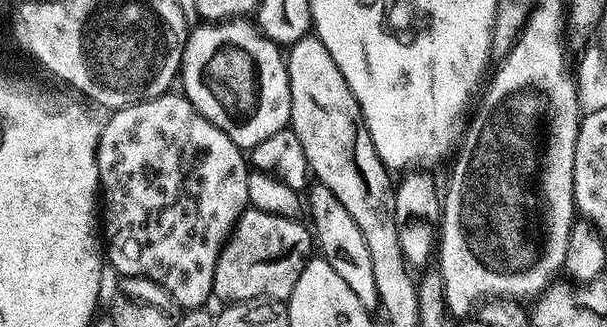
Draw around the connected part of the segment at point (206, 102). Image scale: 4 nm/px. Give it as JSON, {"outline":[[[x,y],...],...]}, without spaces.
{"outline":[[[239,17],[227,21],[206,21],[201,24],[203,27],[195,31],[193,28],[187,34],[180,66],[180,85],[182,81],[181,90],[186,100],[243,149],[260,145],[260,141],[264,141],[264,137],[272,137],[272,133],[287,130],[290,122],[289,79],[283,52],[279,44],[266,38],[253,22],[246,22],[250,21]]]}

